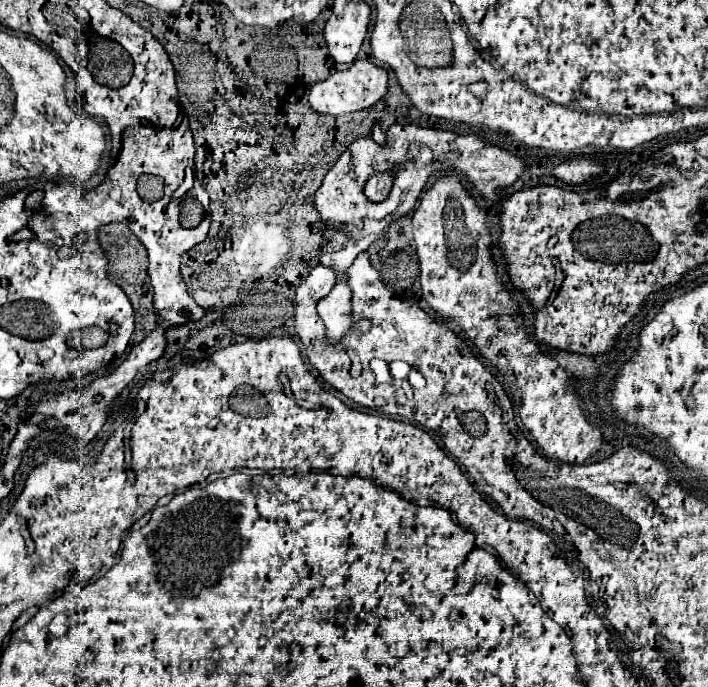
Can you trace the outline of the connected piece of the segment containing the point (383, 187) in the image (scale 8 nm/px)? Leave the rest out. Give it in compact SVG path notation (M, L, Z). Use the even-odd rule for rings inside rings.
M374 174L364 186L364 194L374 202L382 202L384 196L388 196L390 188L392 188L390 174Z

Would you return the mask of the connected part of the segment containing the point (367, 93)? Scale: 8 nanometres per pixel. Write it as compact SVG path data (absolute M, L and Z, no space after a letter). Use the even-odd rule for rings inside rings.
M356 60L348 70L336 72L336 74L328 76L326 80L316 82L310 88L308 102L320 114L344 116L344 114L364 110L364 108L370 108L372 104L376 104L386 94L386 86L388 86L388 72L384 68L380 68L368 60Z

